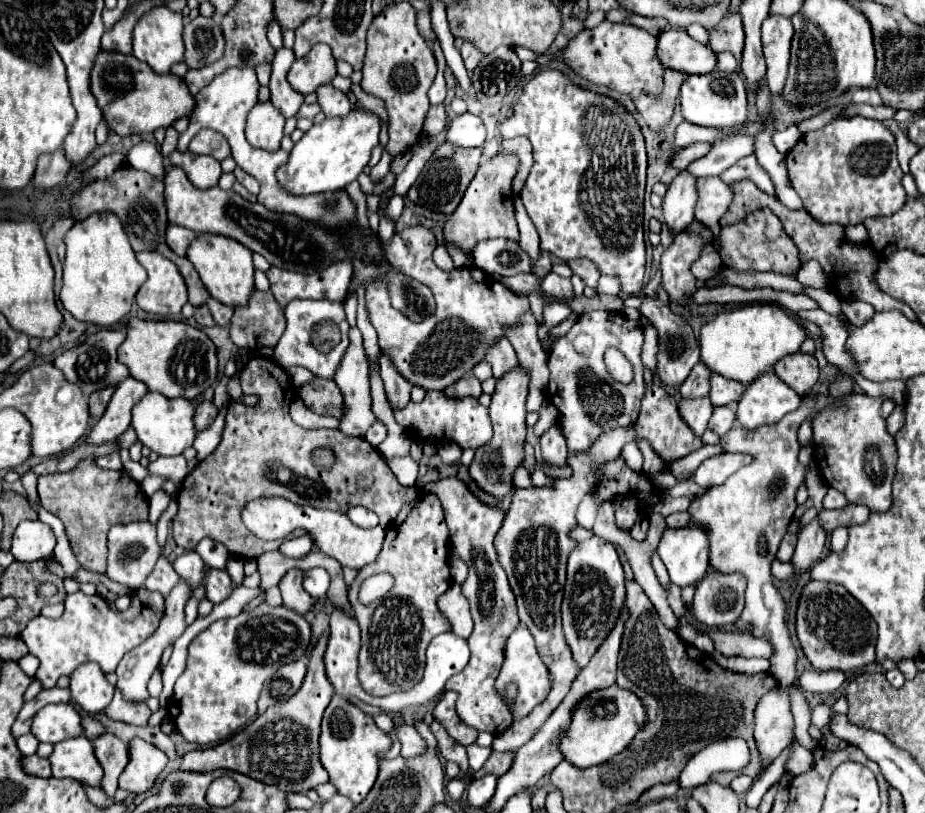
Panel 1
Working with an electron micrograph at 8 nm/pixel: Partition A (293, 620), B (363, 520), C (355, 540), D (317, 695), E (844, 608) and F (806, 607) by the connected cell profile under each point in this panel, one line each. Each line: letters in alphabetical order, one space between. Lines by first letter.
A
B
C
D
E F

